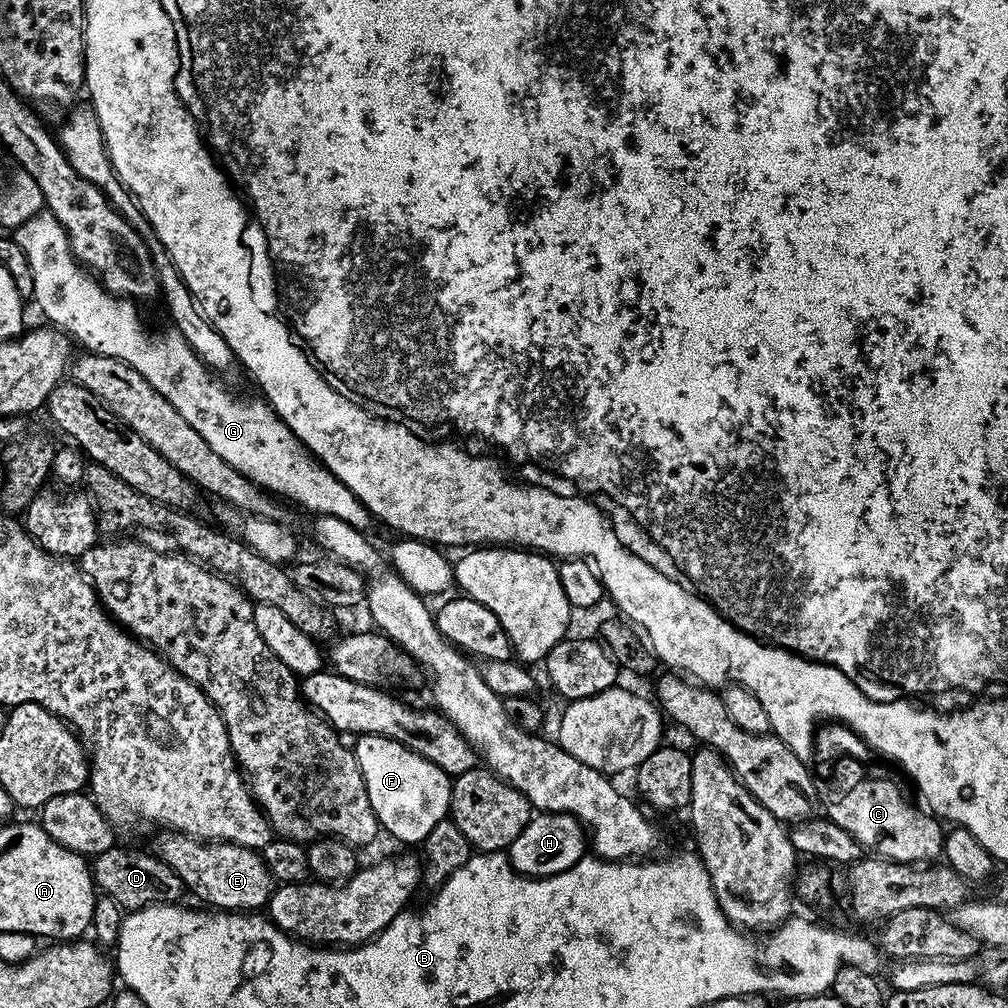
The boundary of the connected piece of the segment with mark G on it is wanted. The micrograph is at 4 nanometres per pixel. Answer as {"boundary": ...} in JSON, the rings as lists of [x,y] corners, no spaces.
{"boundary":[[[43,210],[34,214],[26,223],[14,229],[14,238],[18,246],[26,250],[26,258],[30,258],[30,271],[34,274],[34,294],[31,299],[40,307],[41,314],[48,319],[45,321],[51,327],[67,334],[78,344],[85,344],[83,347],[87,351],[118,358],[138,370],[138,374],[142,374],[142,378],[146,378],[146,382],[150,382],[150,386],[154,386],[154,390],[158,390],[158,394],[162,394],[162,398],[166,398],[166,402],[170,402],[170,406],[174,406],[174,410],[178,410],[178,414],[182,414],[182,418],[186,418],[186,422],[190,422],[190,426],[194,426],[194,430],[198,430],[206,442],[210,442],[210,450],[214,450],[222,462],[230,462],[234,470],[247,476],[256,485],[281,497],[290,496],[302,507],[309,508],[312,514],[342,518],[342,522],[354,526],[354,530],[363,533],[369,531],[368,527],[374,524],[374,517],[366,505],[304,447],[302,441],[285,426],[283,419],[273,412],[271,404],[260,398],[247,400],[244,396],[235,396],[220,381],[223,379],[205,366],[180,332],[167,330],[161,336],[156,332],[147,332],[144,320],[136,309],[139,307],[131,299],[106,291],[99,279],[77,260],[66,230],[52,212]]]}

